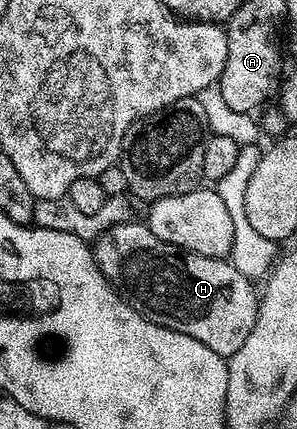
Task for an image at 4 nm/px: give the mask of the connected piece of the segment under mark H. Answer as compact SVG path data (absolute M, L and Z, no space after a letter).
M125 221L122 225L113 225L105 229L92 242L93 258L103 271L110 285L139 315L143 315L151 323L159 323L163 327L171 327L183 335L191 335L191 339L199 339L203 347L211 347L215 355L228 358L243 347L247 335L251 335L251 327L255 327L257 318L258 290L253 290L254 282L245 277L229 259L220 257L204 257L175 247L171 243L163 243L159 235L149 230L148 224L136 225L133 221Z

